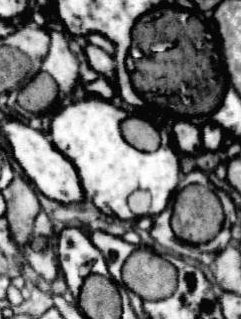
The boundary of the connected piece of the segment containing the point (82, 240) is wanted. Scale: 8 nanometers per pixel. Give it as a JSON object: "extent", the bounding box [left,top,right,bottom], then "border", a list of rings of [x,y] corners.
{"extent":[58,227,110,297],"border":[[[78,227],[62,229],[58,237],[58,263],[74,297],[78,297],[80,285],[90,273],[110,277],[100,249],[94,247],[90,237],[84,235]]]}

